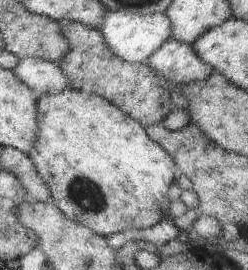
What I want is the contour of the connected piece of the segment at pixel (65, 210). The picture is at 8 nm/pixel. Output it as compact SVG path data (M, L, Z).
M67 89L63 93L57 93L57 95L42 95L37 98L37 141L35 141L35 149L33 154L29 154L29 158L33 161L35 169L37 169L37 175L41 177L41 181L45 181L49 193L51 193L52 201L59 211L69 217L71 221L77 221L89 229L93 229L93 233L101 235L105 238L113 235L113 233L121 233L121 231L127 231L128 229L147 229L153 227L163 219L167 217L173 217L169 210L169 197L167 195L169 187L173 184L178 174L177 167L173 157L169 155L161 147L161 145L155 145L143 131L143 127L133 121L131 117L127 117L125 113L121 113L116 105L113 105L110 101L107 101L104 97L97 97L97 95L89 95L89 93L79 90Z

